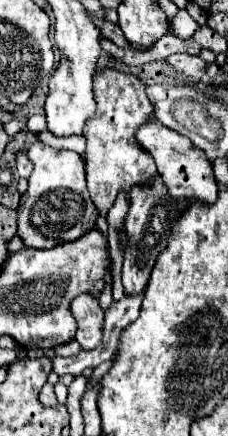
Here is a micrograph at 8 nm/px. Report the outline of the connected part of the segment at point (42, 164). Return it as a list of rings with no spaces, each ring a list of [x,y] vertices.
[[[36,140],[26,148],[34,170],[28,178],[30,186],[20,198],[18,206],[18,236],[28,248],[54,248],[64,242],[78,240],[94,228],[98,210],[90,200],[86,188],[84,160],[78,152],[56,150]]]

